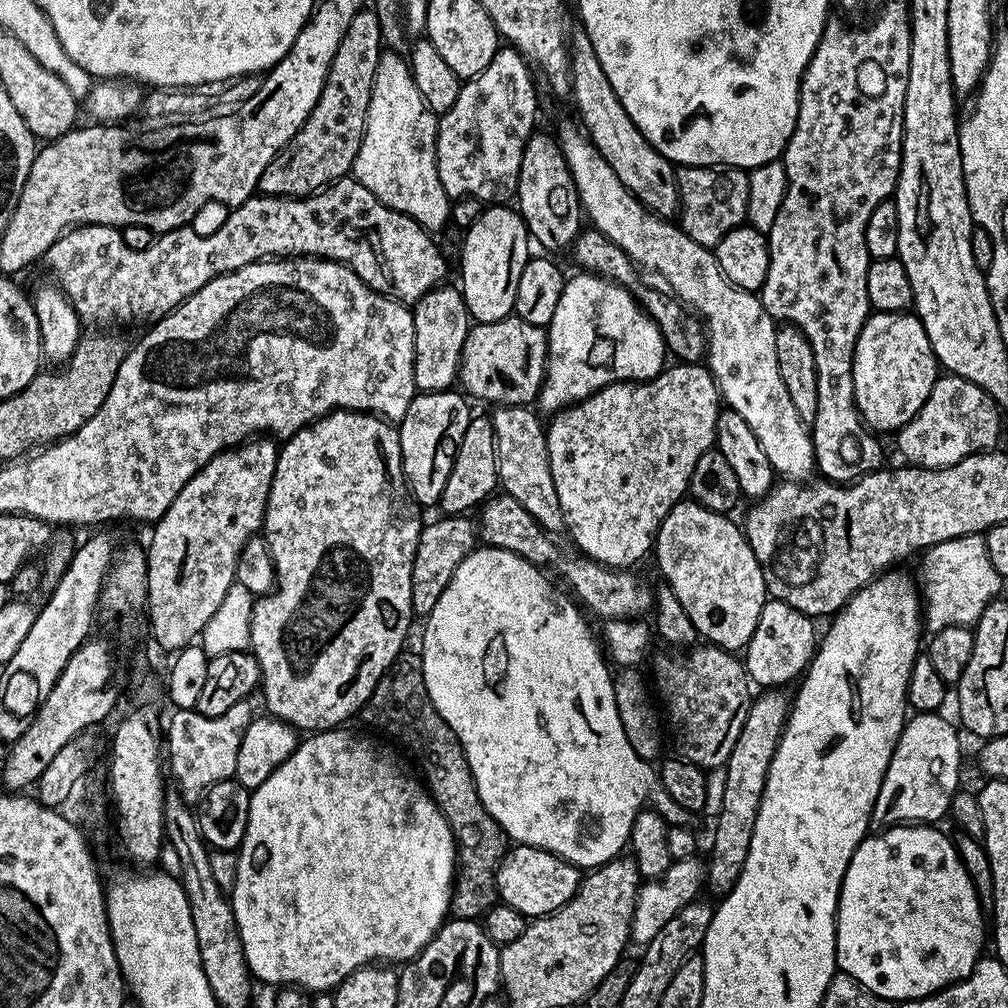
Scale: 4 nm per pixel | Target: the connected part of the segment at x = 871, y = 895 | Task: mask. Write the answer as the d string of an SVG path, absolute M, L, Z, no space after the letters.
M898 824L890 828L883 829L879 834L869 834L865 836L864 841L854 850L854 854L850 858L850 862L846 866L846 874L843 882L840 883L840 904L836 908L836 962L839 971L843 975L854 978L865 988L867 992L873 992L876 996L880 996L883 1000L921 1000L923 996L933 996L936 992L940 992L944 988L949 988L952 984L959 984L974 970L974 966L981 960L984 948L984 916L985 909L980 906L980 899L974 890L974 882L970 882L970 874L966 874L966 866L960 860L960 856L956 853L955 843L951 839L947 840L942 833L939 832L939 827L929 826L927 824Z

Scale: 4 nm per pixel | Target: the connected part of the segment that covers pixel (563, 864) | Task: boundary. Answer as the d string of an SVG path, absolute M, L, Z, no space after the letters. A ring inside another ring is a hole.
M516 844L509 847L496 871L496 895L499 903L514 906L526 918L539 918L556 912L580 888L581 869L553 852L534 846Z

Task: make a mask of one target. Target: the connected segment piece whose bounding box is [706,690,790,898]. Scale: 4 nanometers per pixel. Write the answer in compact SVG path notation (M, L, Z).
M764 690L753 699L750 710L746 714L746 722L742 722L742 734L738 734L738 742L734 742L734 750L730 750L730 758L723 769L726 786L722 790L722 810L714 817L716 833L712 836L712 853L706 856L706 888L716 898L727 896L728 891L738 882L742 874L742 866L746 862L746 854L750 850L750 838L754 838L754 822L758 818L760 799L766 790L766 774L770 770L770 762L774 758L774 750L778 750L778 742L784 733L788 721L790 696L784 690Z

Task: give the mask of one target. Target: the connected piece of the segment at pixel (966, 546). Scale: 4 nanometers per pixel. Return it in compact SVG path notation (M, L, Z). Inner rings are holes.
M983 535L963 536L950 538L946 542L938 542L933 548L923 553L924 565L920 568L918 584L922 589L922 620L929 633L938 632L946 626L962 626L963 628L975 625L977 618L990 606L992 600L1001 595L1000 584L1002 577L994 566L990 566L990 558L986 554L986 542Z

